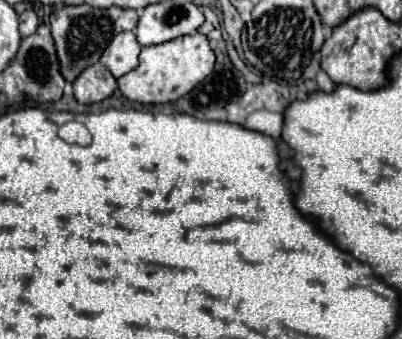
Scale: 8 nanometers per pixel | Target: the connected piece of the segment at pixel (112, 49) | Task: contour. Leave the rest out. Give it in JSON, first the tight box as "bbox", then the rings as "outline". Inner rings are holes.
{"bbox":[100,32,142,78],"outline":[[[122,32],[108,44],[100,62],[112,72],[114,78],[120,78],[138,66],[140,50],[142,48],[134,32]]]}

